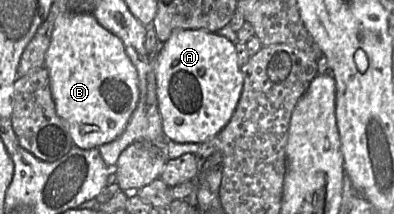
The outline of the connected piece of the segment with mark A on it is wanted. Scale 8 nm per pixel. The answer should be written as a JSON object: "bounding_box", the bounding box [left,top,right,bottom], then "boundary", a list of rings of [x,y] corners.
{"bounding_box":[157,29,243,144],"boundary":[[[203,29],[175,30],[157,55],[157,100],[166,140],[202,144],[215,137],[231,120],[243,82],[233,42]]]}

